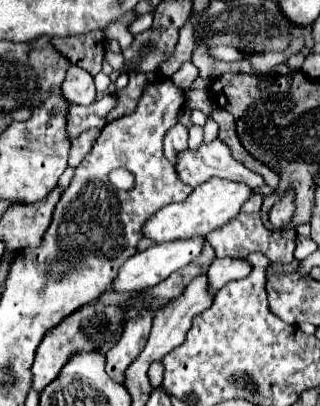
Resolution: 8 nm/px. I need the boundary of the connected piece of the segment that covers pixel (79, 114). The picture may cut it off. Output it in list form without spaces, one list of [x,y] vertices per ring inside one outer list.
[[[105,95],[99,101],[93,101],[91,105],[83,107],[83,105],[71,105],[67,111],[67,135],[69,141],[77,139],[83,131],[95,129],[95,127],[103,127],[107,121],[103,119],[115,105],[115,97],[113,95]]]

